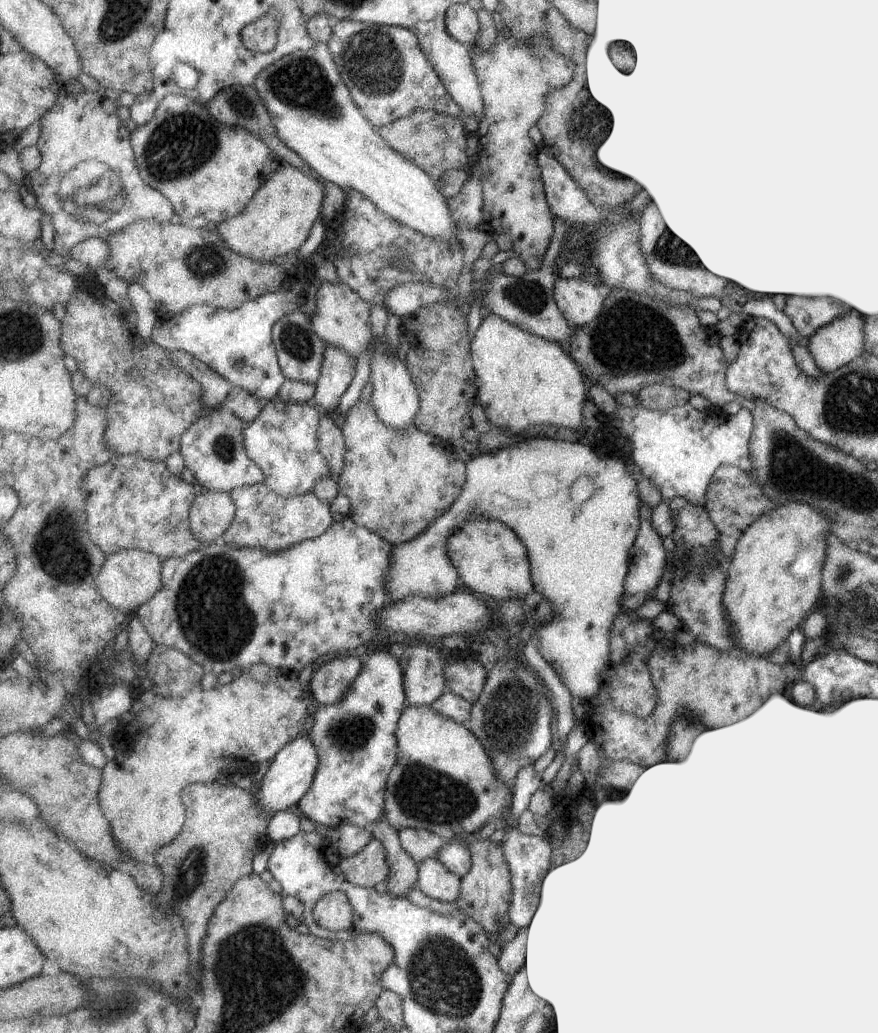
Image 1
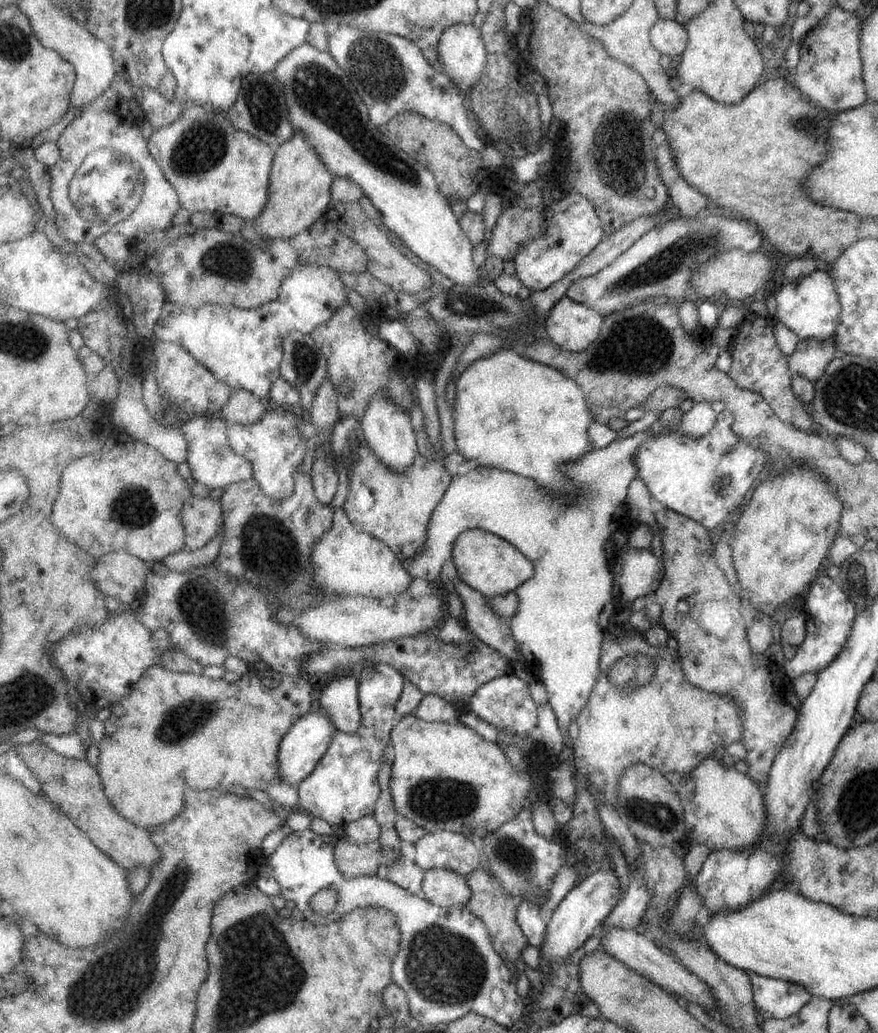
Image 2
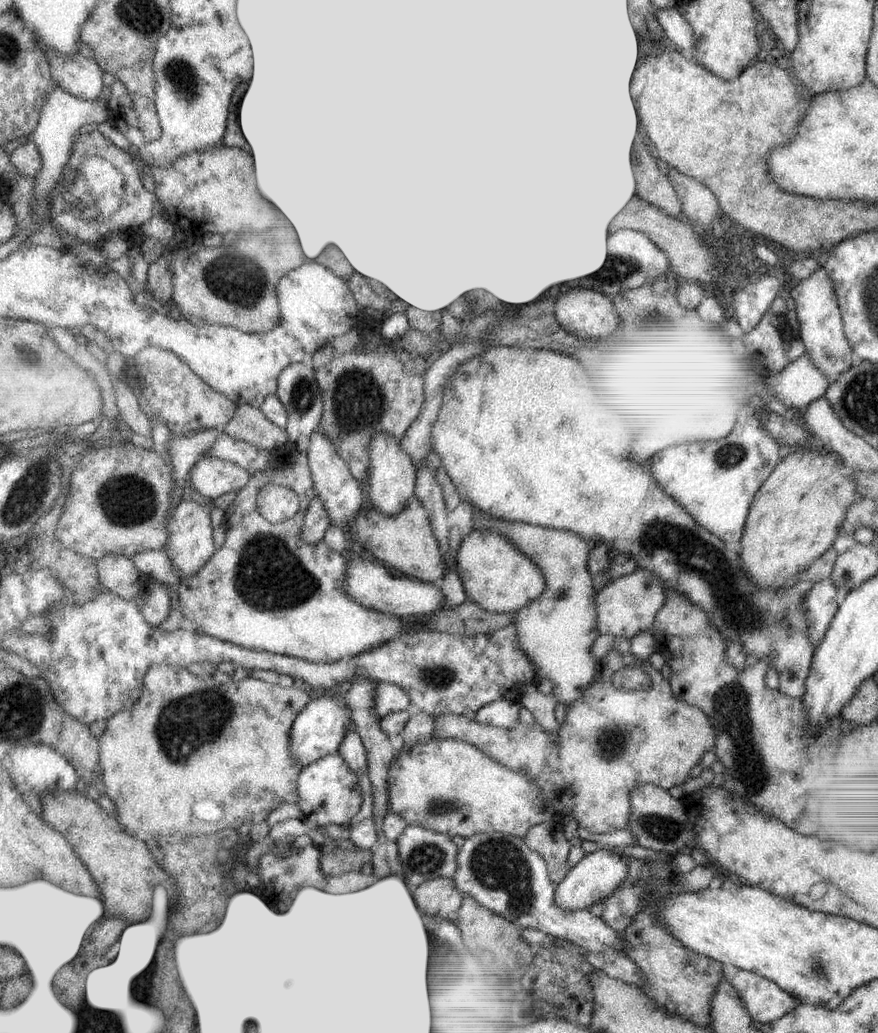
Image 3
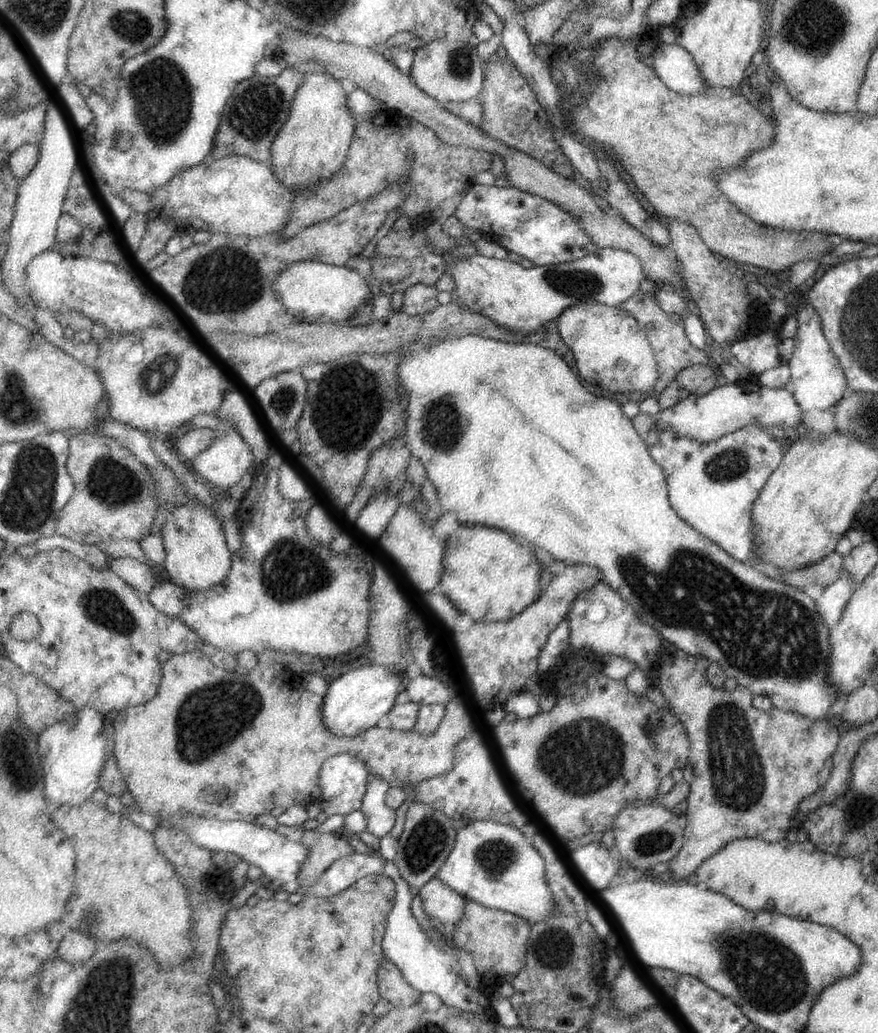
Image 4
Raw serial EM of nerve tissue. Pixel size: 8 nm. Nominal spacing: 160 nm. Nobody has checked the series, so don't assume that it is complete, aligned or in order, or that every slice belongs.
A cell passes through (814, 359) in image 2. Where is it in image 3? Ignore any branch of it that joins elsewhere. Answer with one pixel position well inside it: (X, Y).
(799, 383)

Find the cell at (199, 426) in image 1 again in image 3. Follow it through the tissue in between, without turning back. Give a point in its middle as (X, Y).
(211, 477)

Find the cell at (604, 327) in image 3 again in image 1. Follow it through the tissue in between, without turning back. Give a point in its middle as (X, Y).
(581, 302)

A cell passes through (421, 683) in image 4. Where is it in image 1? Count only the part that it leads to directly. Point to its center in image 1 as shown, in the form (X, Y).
(358, 738)

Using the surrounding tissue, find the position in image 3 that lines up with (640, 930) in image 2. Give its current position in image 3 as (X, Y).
(633, 924)

